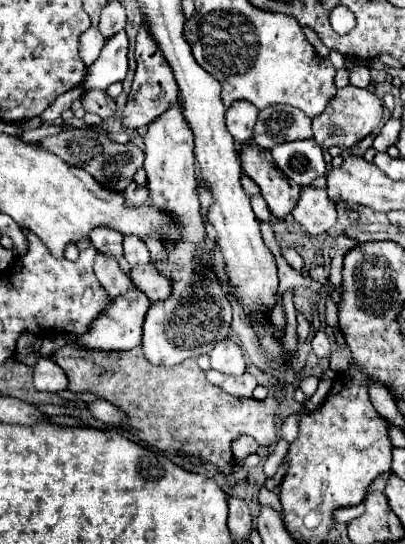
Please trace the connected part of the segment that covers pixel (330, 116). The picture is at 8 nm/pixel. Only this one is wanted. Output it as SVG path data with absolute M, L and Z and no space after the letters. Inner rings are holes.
M347 85L337 91L337 95L331 99L331 103L327 103L323 115L317 115L313 119L313 139L323 149L327 149L331 145L337 145L341 149L349 149L357 141L365 139L367 135L373 135L379 129L381 117L383 117L383 105L375 93Z

